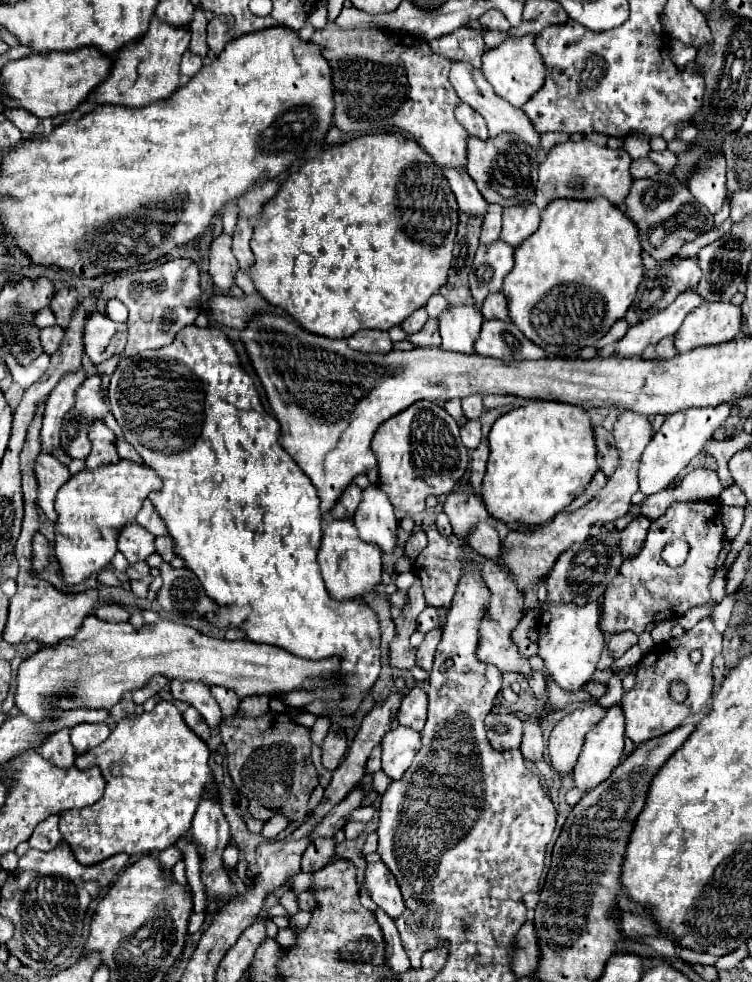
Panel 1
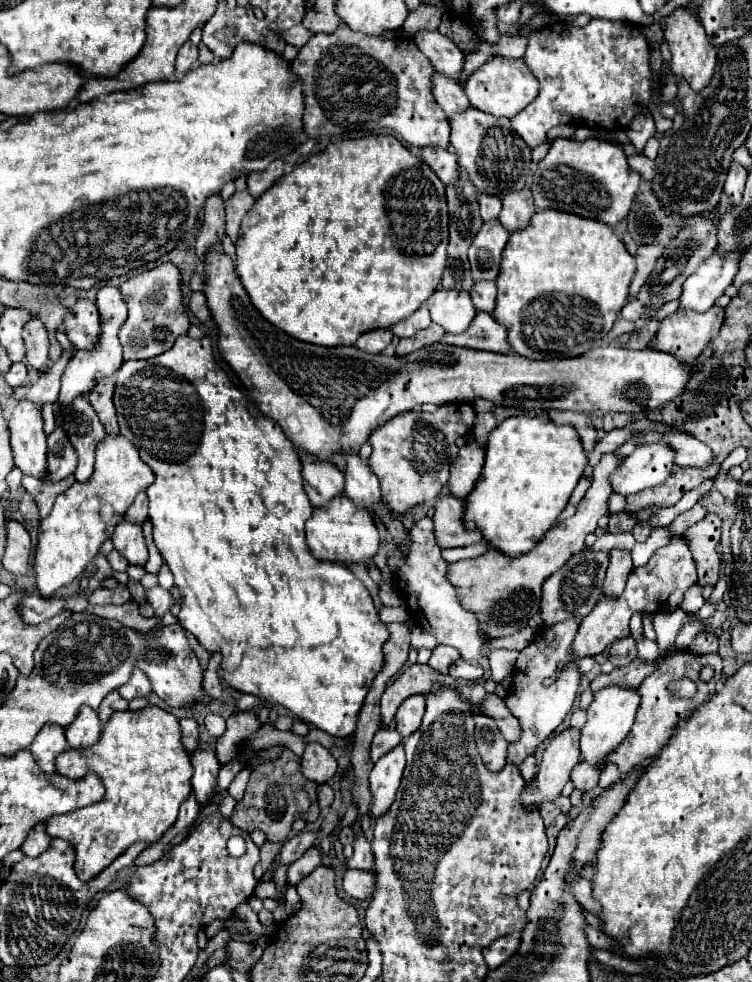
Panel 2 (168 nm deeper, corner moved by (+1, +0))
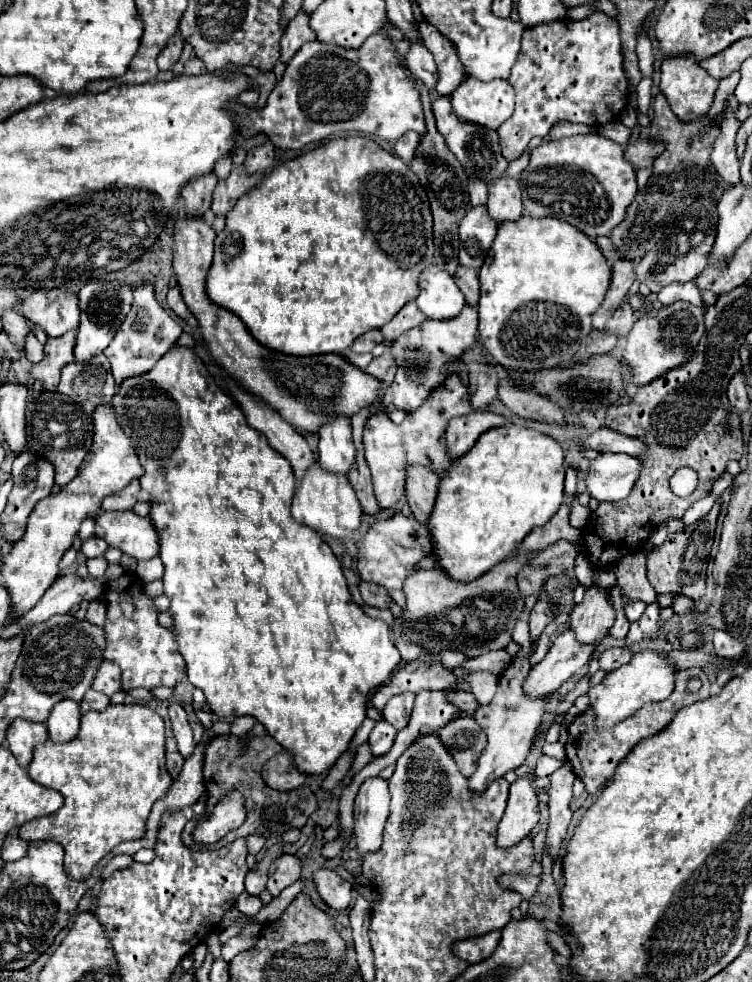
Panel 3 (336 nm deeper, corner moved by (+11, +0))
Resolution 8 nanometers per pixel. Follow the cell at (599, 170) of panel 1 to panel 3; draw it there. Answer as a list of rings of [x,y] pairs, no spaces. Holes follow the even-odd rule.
[[[600,134],[570,136],[540,144],[530,154],[530,164],[520,176],[520,186],[522,202],[530,216],[564,220],[590,238],[610,236],[622,222],[638,190],[636,170],[624,158],[622,146]]]

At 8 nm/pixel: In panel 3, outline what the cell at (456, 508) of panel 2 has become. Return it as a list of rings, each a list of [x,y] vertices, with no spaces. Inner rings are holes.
[[[406,466],[406,502],[414,518],[426,526],[438,492],[438,474],[426,466]]]

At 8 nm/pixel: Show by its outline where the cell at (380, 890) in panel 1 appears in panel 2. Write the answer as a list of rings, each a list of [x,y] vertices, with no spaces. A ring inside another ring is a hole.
[[[348,870],[342,878],[342,888],[348,896],[364,900],[376,892],[376,872],[372,870]]]

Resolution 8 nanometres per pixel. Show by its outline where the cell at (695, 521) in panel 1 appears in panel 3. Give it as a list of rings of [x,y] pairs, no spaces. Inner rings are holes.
[[[572,630],[562,632],[550,646],[542,662],[538,662],[524,678],[524,694],[528,698],[550,698],[582,664],[592,656],[592,646],[582,646]]]

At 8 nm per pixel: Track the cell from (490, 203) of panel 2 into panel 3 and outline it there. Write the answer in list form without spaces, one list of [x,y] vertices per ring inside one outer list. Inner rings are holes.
[[[470,180],[470,182],[468,182],[468,192],[470,192],[470,202],[472,202],[472,206],[486,204],[488,190],[486,190],[486,184],[484,184],[482,180]]]

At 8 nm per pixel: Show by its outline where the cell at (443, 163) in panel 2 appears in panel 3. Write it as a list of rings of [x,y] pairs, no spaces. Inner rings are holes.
[[[406,132],[402,138],[396,140],[394,144],[394,152],[398,158],[402,158],[406,164],[414,158],[414,152],[418,148],[418,142],[420,142],[420,134],[418,132]]]

